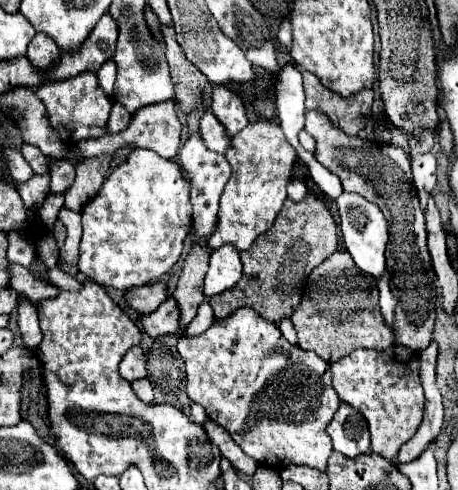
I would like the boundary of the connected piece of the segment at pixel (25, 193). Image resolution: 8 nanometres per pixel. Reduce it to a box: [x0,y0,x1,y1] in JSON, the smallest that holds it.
[17,175,49,209]

